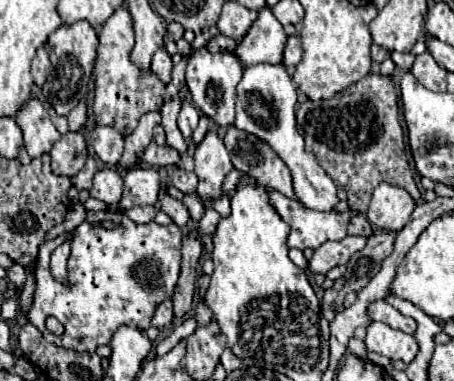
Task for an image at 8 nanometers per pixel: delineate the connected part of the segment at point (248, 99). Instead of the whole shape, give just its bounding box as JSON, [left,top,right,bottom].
[235,63,339,211]

